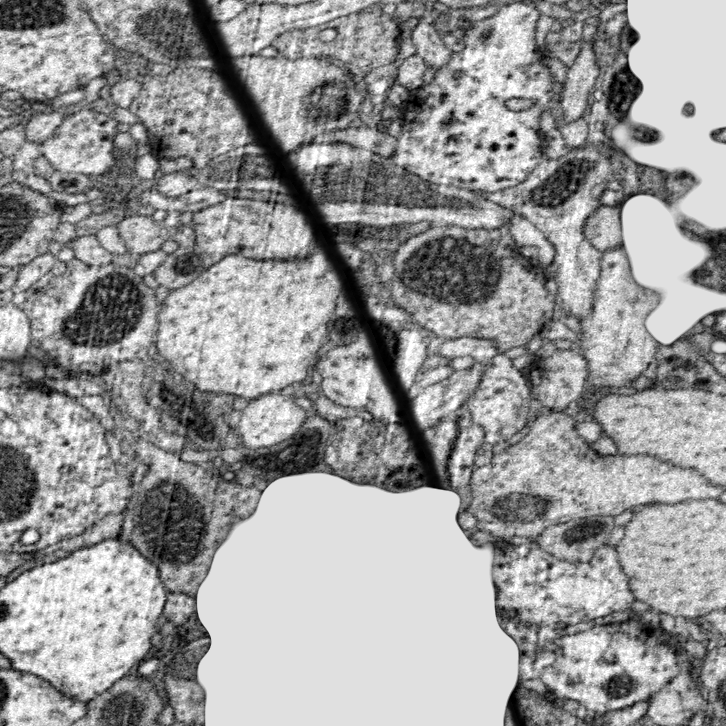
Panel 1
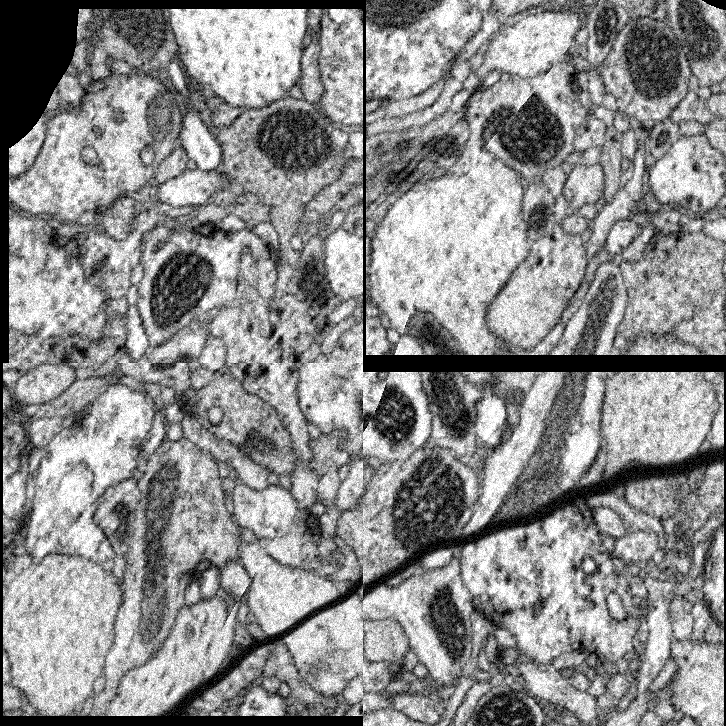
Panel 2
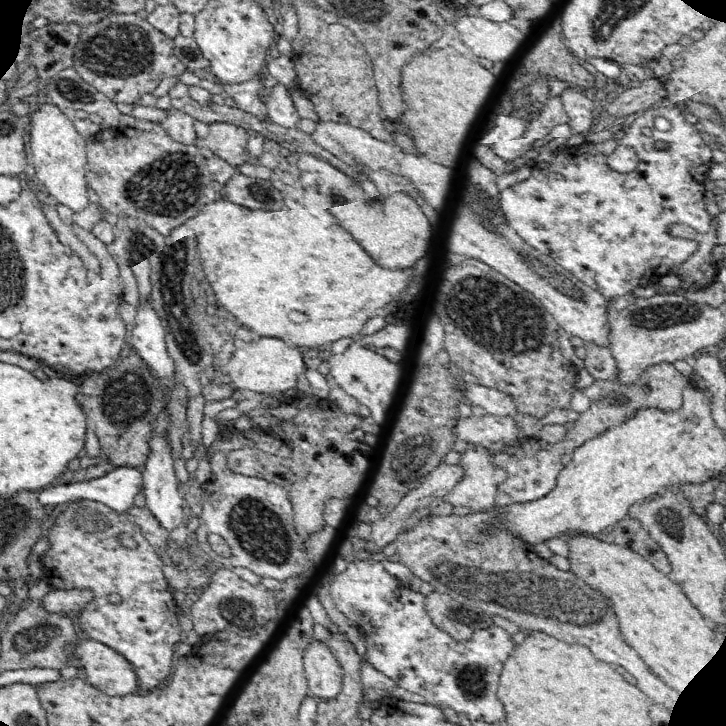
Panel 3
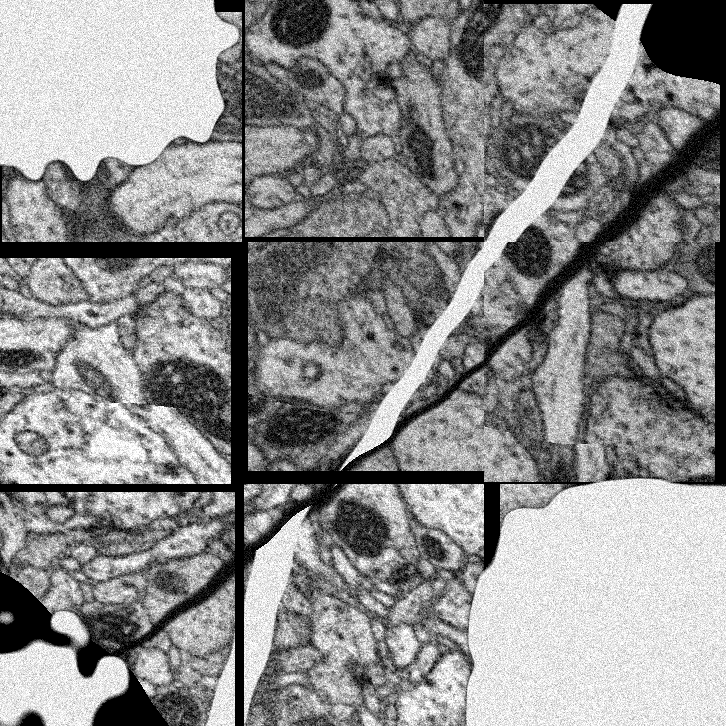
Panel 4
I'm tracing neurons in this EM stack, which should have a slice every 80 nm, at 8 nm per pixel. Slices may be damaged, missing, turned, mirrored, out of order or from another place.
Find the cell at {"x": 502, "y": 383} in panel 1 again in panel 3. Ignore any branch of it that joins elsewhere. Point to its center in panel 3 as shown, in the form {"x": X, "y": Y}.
{"x": 478, "y": 493}

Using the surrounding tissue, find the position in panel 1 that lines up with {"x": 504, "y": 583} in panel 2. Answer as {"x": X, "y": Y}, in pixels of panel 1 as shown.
{"x": 513, "y": 142}

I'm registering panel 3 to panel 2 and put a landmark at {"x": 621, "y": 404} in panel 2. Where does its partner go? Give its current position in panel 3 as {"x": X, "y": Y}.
{"x": 436, "y": 142}

